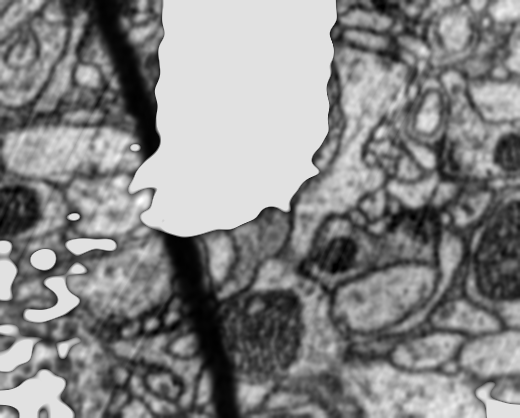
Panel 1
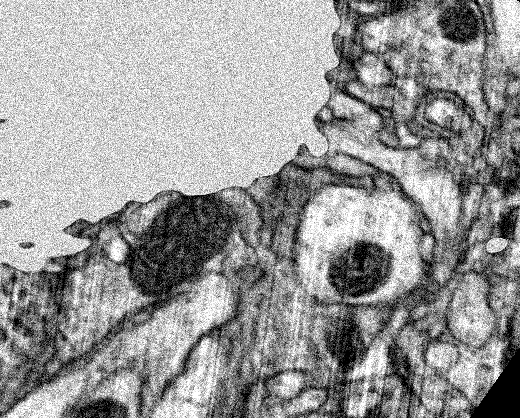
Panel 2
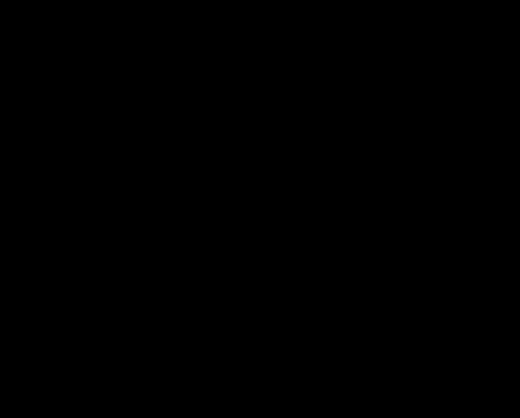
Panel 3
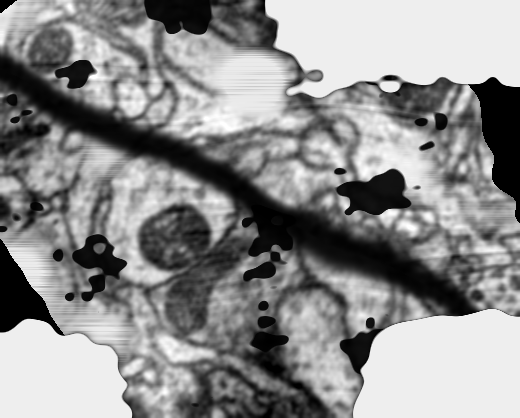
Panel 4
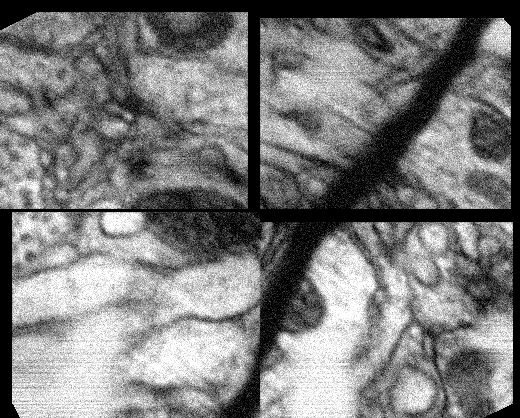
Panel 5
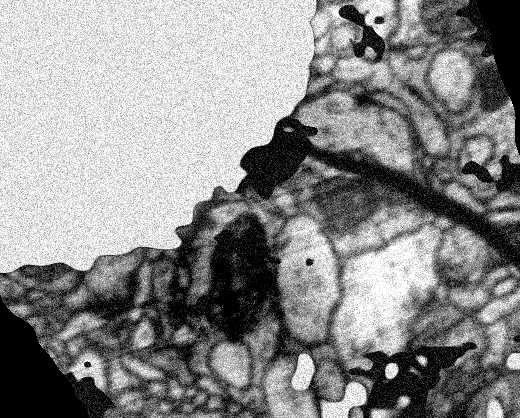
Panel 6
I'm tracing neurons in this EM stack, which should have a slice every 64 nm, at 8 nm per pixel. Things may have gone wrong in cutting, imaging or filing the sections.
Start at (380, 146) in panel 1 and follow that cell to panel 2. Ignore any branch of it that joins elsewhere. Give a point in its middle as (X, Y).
(401, 110)

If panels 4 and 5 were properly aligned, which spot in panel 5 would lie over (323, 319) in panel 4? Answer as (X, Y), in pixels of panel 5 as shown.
(195, 334)

